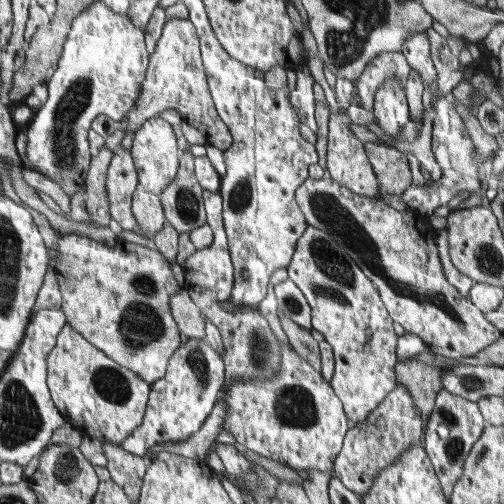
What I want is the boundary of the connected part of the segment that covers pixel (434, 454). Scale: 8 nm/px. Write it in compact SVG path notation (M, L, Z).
M446 391L436 395L435 406L425 430L424 447L427 449L428 456L431 457L432 464L435 464L446 496L452 495L454 485L458 484L458 479L462 478L464 460L482 435L486 424L477 402Z

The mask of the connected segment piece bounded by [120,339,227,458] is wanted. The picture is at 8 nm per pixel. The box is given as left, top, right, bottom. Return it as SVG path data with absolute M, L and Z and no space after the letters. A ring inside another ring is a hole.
M190 339L172 356L163 379L151 386L143 424L120 447L143 458L153 447L186 442L200 430L214 410L226 382L226 368L223 352L218 353L205 340Z

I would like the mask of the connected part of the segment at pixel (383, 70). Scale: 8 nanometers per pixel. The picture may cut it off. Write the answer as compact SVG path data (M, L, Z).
M402 51L380 52L364 67L363 74L358 78L360 106L372 113L376 91L380 90L384 79L396 77L406 88L406 77L409 74L411 74L411 68Z

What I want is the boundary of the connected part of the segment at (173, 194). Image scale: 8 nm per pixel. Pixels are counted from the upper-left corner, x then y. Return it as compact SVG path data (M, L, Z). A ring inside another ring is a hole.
M188 143L176 179L160 194L164 216L179 233L189 233L207 223L202 189L195 175L192 145Z

